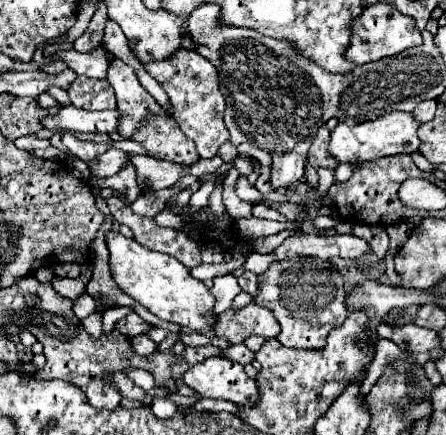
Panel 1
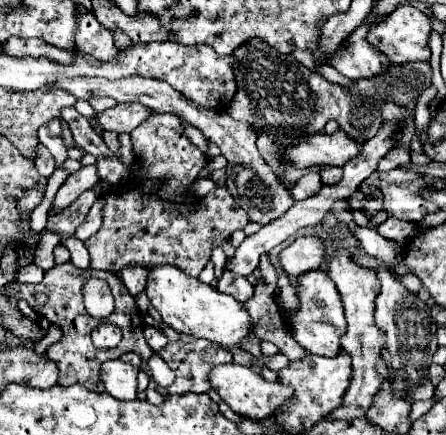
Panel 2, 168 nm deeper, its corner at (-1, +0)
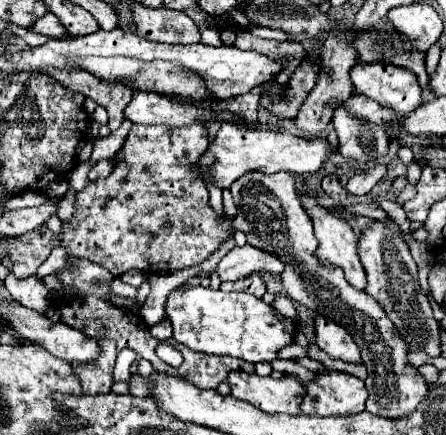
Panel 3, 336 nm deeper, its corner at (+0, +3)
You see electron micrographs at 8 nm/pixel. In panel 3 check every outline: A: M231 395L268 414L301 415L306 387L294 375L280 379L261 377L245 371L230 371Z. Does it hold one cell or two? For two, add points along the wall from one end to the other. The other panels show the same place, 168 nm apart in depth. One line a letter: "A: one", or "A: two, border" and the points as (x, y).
A: one

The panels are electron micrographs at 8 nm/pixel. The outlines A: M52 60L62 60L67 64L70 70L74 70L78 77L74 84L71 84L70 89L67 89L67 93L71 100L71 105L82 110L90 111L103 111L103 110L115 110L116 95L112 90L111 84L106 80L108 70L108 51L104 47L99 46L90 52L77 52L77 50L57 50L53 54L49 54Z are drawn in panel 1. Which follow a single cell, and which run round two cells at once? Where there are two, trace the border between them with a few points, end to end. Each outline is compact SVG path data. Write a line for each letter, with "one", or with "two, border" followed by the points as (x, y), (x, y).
A: two, border (78, 77), (85, 76), (105, 79)

